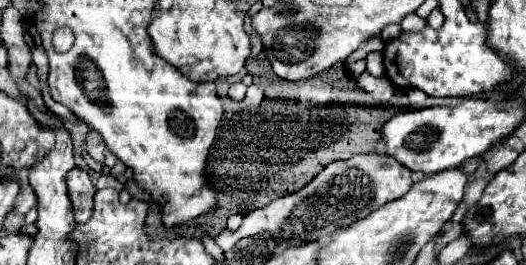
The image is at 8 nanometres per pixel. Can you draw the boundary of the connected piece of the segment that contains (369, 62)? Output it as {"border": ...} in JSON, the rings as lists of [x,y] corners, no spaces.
{"border":[[[368,55],[366,57],[366,69],[370,71],[370,75],[374,77],[386,77],[386,69],[382,65],[382,55]]]}

